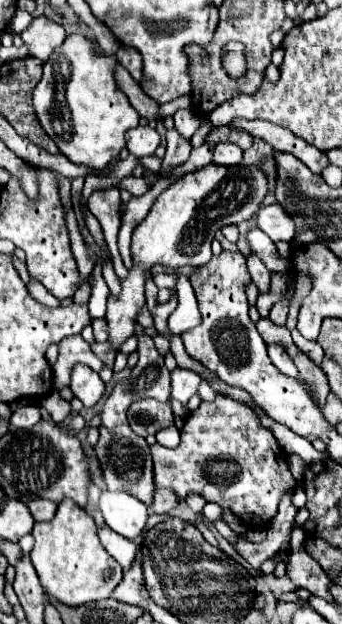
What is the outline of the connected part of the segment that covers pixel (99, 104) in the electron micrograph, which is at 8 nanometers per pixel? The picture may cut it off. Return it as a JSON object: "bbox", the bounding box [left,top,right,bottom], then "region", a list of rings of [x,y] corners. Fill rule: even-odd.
{"bbox":[32,35,140,171],"region":[[[68,35],[44,63],[42,81],[32,93],[32,103],[46,135],[72,163],[86,165],[94,171],[102,171],[118,159],[126,145],[126,131],[140,121],[128,97],[116,87],[114,63],[114,57],[94,51],[92,41],[84,35]]]}

